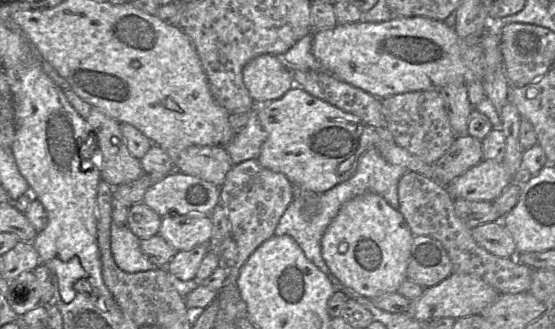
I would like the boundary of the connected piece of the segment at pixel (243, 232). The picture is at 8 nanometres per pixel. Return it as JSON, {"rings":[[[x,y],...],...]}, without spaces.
{"rings":[[[248,159],[236,164],[226,174],[220,187],[220,203],[228,212],[237,257],[234,263],[225,265],[228,267],[228,276],[224,284],[237,284],[241,267],[250,255],[275,235],[280,218],[294,199],[294,191],[294,185],[283,173],[263,167],[258,159]]]}

